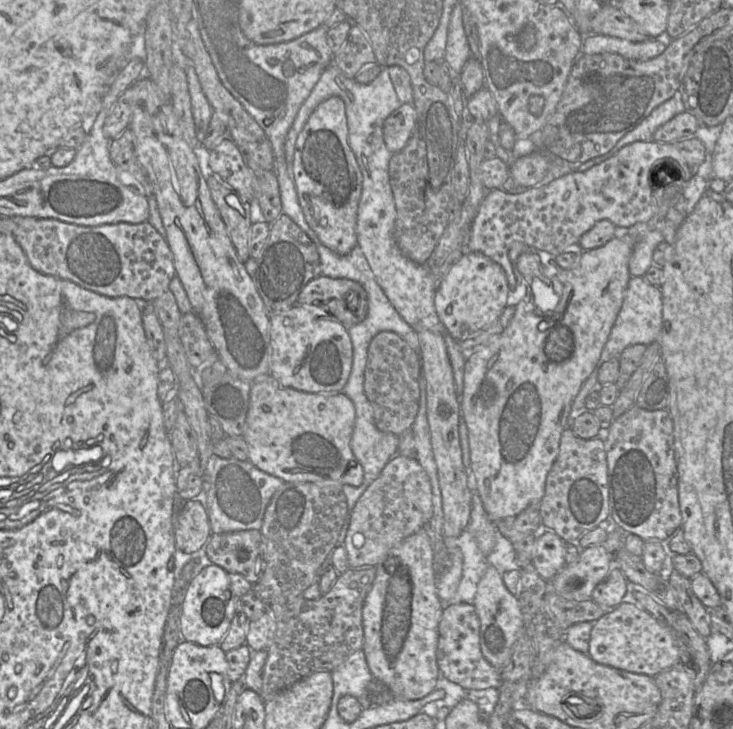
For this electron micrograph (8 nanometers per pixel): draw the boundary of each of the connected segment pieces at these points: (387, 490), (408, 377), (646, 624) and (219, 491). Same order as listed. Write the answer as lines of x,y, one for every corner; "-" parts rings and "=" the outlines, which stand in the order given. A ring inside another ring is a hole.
395,455
358,499
345,537
351,569
375,567
397,544
428,525
432,518
432,488
417,459
=
383,331
372,339
368,348
364,390
374,411
375,424
381,432
400,436
411,431
419,410
421,374
419,350
411,348
399,335
=
626,599
595,621
587,654
599,664
651,677
680,661
676,635
672,629
630,599
=
213,455
207,467
207,474
204,475
200,500
207,510
212,533
260,530
266,507
283,482
282,479
260,470
249,461

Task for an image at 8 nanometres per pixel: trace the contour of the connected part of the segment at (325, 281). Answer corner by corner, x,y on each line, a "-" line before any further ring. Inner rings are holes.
324,275
312,279
305,285
298,296
297,304
313,304
322,307
330,315
324,317
341,322
346,327
363,321
368,312
367,294
361,284
346,278
331,278
-
350,293
359,297
358,307
355,311
350,310
347,306
346,296

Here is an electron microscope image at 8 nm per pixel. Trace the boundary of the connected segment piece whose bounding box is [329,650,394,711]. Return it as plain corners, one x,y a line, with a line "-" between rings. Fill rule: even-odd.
363,650
354,652
346,661
331,671
333,696
329,711
337,698
345,695
355,697
364,708
373,706
371,694
394,698
388,689
377,681
368,667

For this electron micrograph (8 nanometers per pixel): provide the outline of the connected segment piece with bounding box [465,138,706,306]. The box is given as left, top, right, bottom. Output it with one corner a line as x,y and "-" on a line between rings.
696,138
670,143
654,140
636,141
623,147
613,157
584,172
563,175
545,185
526,188
518,193
492,189
487,191
479,205
465,242
465,249
479,252
501,266
510,288
509,306
516,305
525,296
526,286
517,282
510,262
509,251
515,243
526,244
555,257
568,246
578,244
581,236
601,220
612,222
618,229
627,229
637,223
647,223
658,212
658,205
653,197
653,171
656,163
664,159
676,162
683,169
687,182
697,174
705,158
705,147

